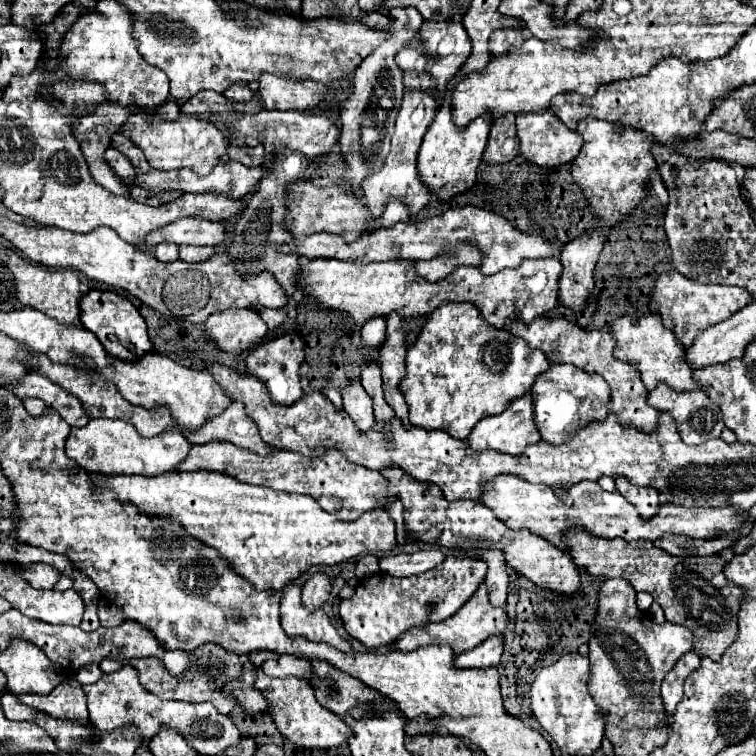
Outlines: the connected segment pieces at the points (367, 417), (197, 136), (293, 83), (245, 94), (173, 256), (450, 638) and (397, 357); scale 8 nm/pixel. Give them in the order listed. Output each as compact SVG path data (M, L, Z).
M359 379L347 383L341 389L341 395L343 395L343 411L353 419L353 423L361 431L369 431L375 423L373 405L371 405L371 397L365 393Z
M135 113L127 119L127 125L121 129L121 133L125 133L129 141L135 143L145 153L153 169L161 169L161 171L187 167L193 169L195 173L207 175L219 163L219 159L225 155L227 149L227 139L223 131L219 131L209 121L191 115L181 115L175 121L165 121L165 119L151 117L147 113Z
M263 75L259 95L265 109L311 109L319 105L327 87L309 79L285 79L277 75Z
M235 83L233 87L229 87L225 93L223 93L225 97L229 97L229 99L237 99L237 101L247 101L249 97L251 97L251 89L247 87L247 83Z
M159 243L155 249L155 257L163 263L173 263L179 259L179 245L175 243Z
M481 583L479 589L475 591L475 595L449 619L445 619L443 623L427 623L427 627L415 627L403 633L403 637L399 637L399 641L395 641L395 645L391 645L391 651L413 651L417 647L423 645L451 645L455 653L463 653L469 651L473 647L477 647L481 641L485 641L487 637L495 635L495 633L505 633L509 625L509 617L505 609L495 609L489 599L487 599L487 589Z
M391 313L387 317L387 339L379 349L379 365L383 373L383 391L385 401L393 407L395 415L403 421L405 427L411 427L407 421L409 409L403 397L403 391L399 389L399 381L405 377L405 355L407 355L407 333L409 327L403 317L397 313Z

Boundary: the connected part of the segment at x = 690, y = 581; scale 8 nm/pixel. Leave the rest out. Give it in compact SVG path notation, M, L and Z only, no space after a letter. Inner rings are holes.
M569 529L567 533L563 533L563 543L569 547L569 555L575 561L577 567L583 567L587 573L595 575L595 577L623 577L627 583L631 583L631 587L635 591L645 591L651 593L655 603L659 603L665 611L665 617L669 623L675 625L683 625L687 629L691 629L697 645L693 647L693 651L699 657L709 657L713 661L719 661L721 653L725 653L725 649L735 641L737 637L737 613L741 607L741 601L745 597L745 589L733 585L731 581L727 581L727 577L723 575L723 565L727 565L719 555L711 555L711 557L673 557L669 553L665 553L663 549L653 547L653 543L649 541L623 541L623 539L601 539L601 537L593 537L591 533L587 533L585 529ZM709 639L711 645L703 645L703 641Z

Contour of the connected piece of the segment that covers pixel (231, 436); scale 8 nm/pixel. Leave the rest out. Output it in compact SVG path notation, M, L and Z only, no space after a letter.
M233 403L229 409L225 409L215 419L203 423L203 429L197 429L195 433L191 433L191 429L183 429L183 427L179 427L179 429L187 437L187 441L191 441L193 445L223 441L223 443L233 443L251 453L259 453L263 457L267 457L267 453L271 453L271 449L273 449L261 439L255 421L251 417L247 417L241 403Z

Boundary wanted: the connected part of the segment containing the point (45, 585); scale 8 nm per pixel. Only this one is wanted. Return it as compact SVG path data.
M33 563L33 565L21 567L19 573L35 589L53 589L53 585L59 579L59 571L55 571L51 565L45 565L45 563Z

